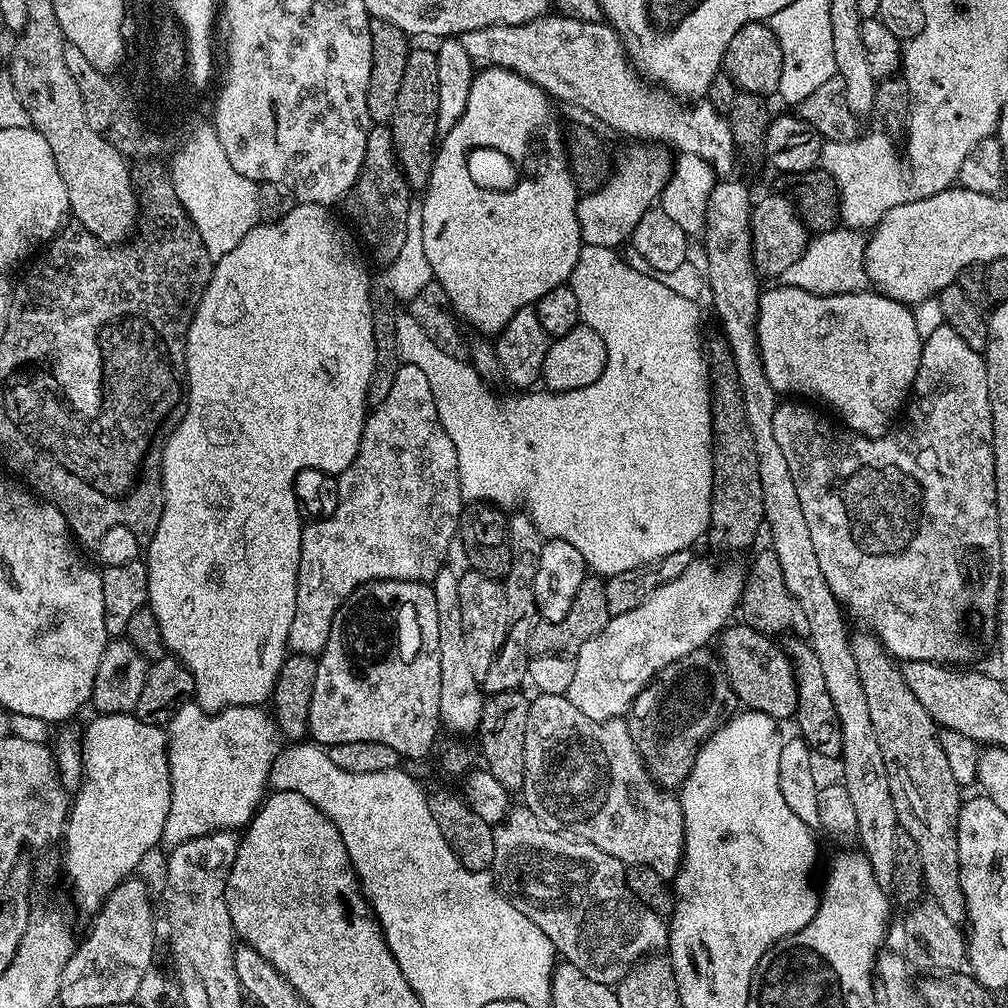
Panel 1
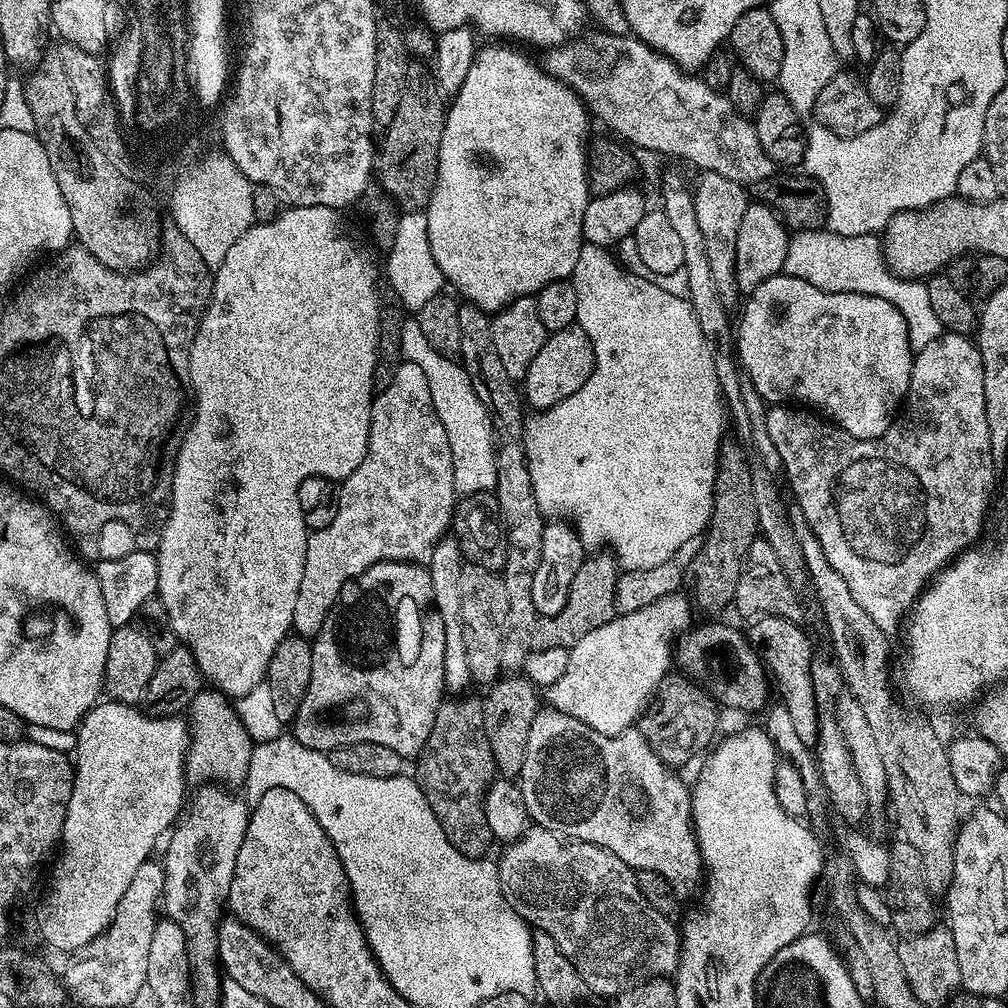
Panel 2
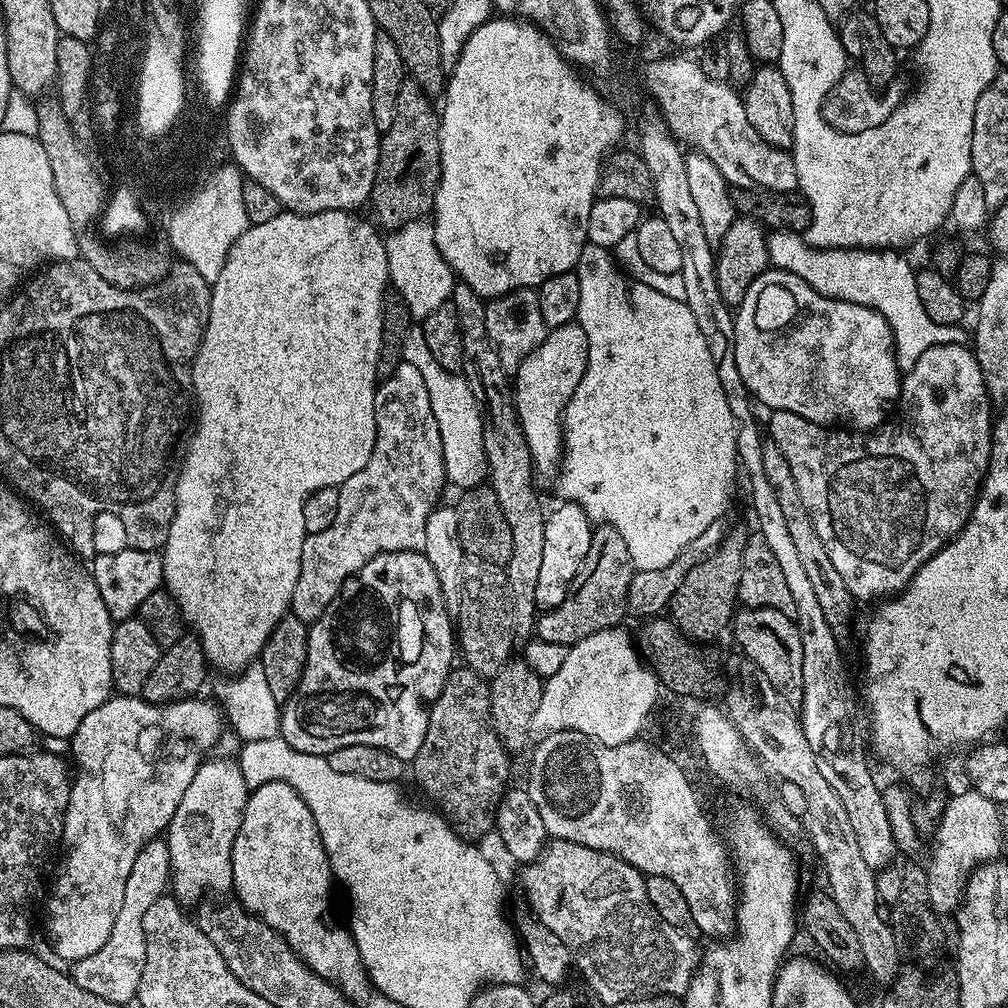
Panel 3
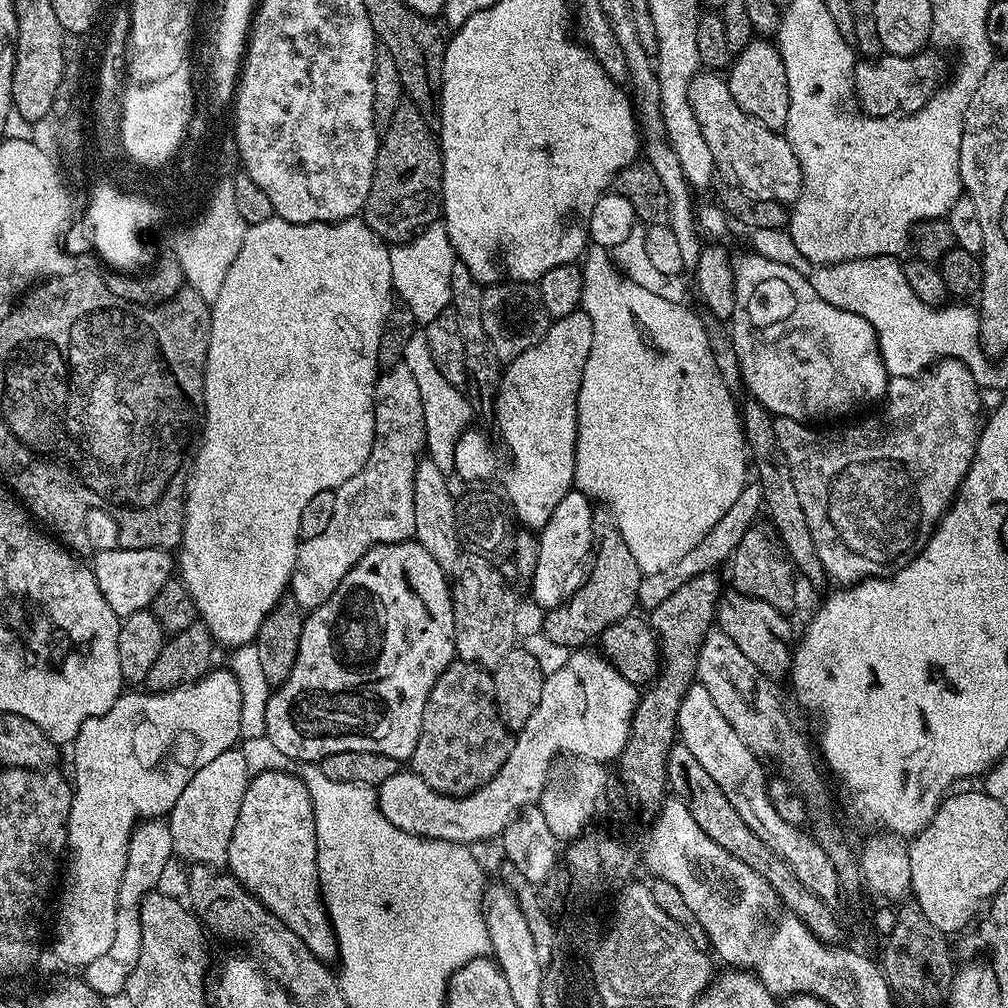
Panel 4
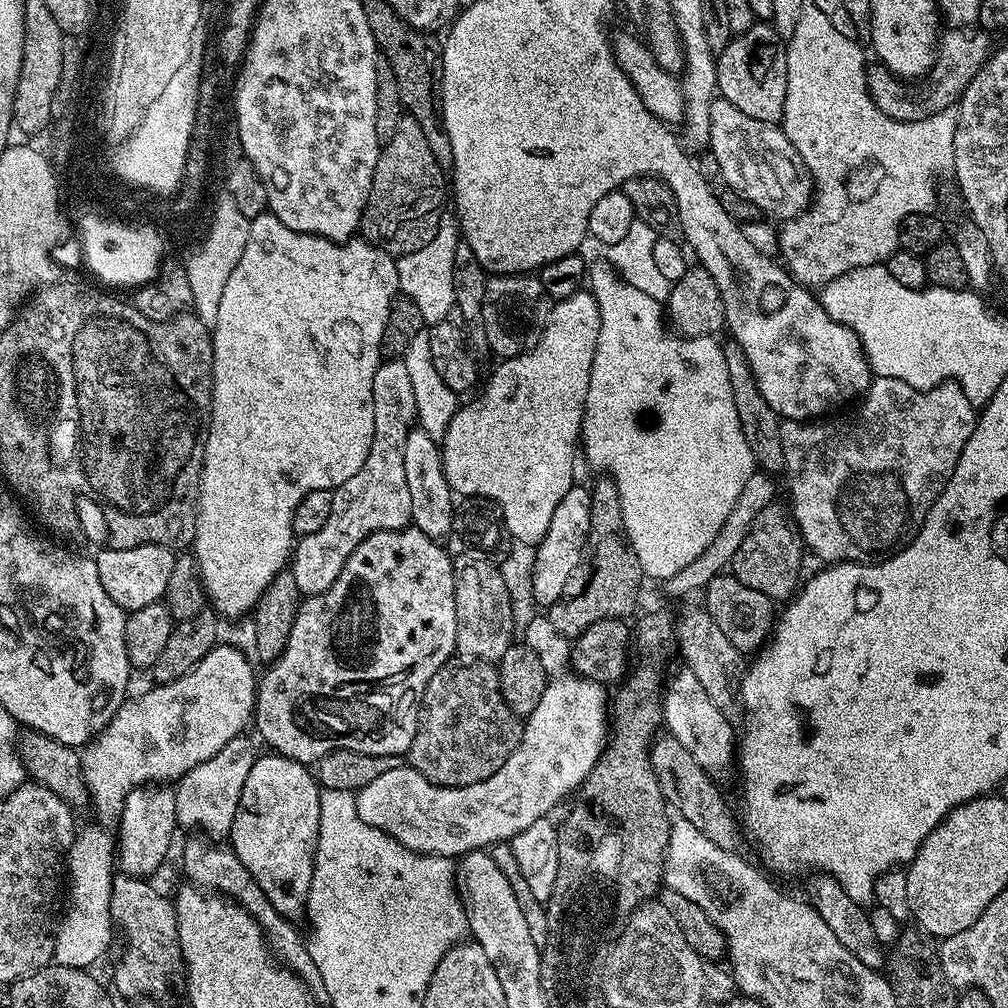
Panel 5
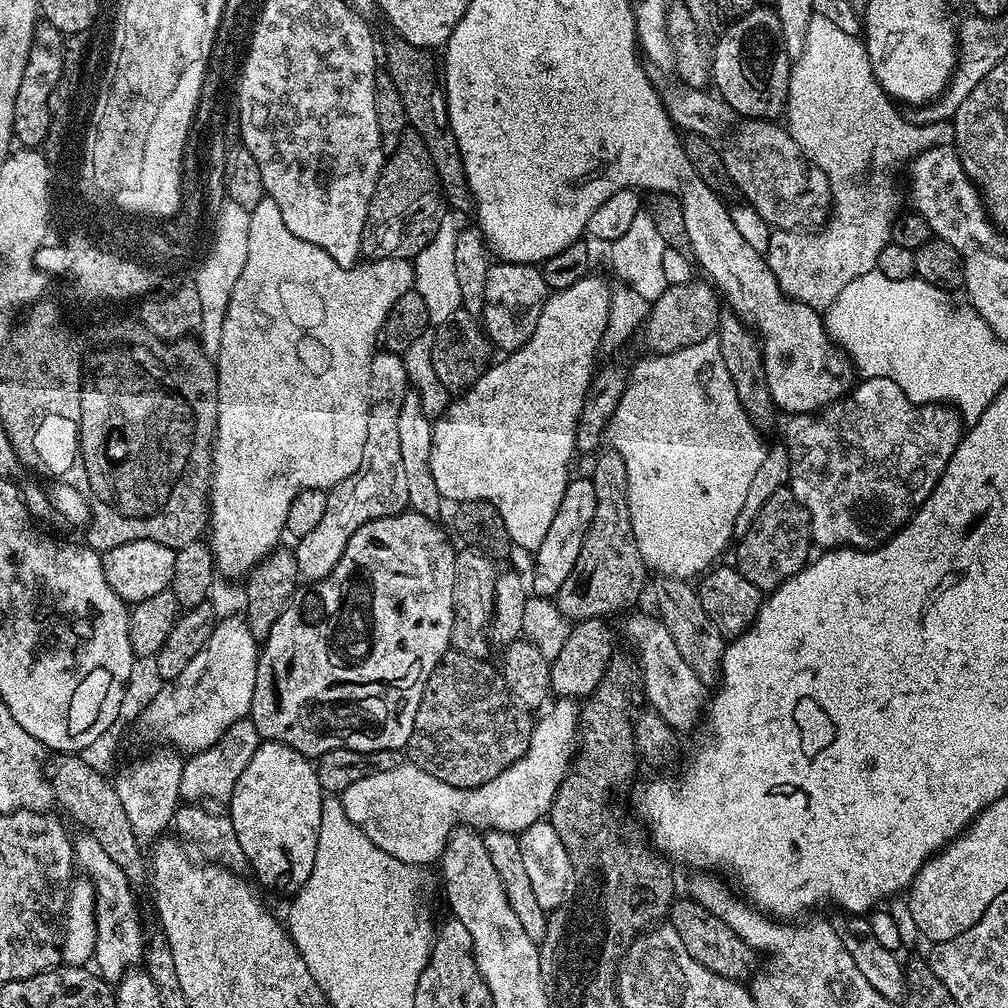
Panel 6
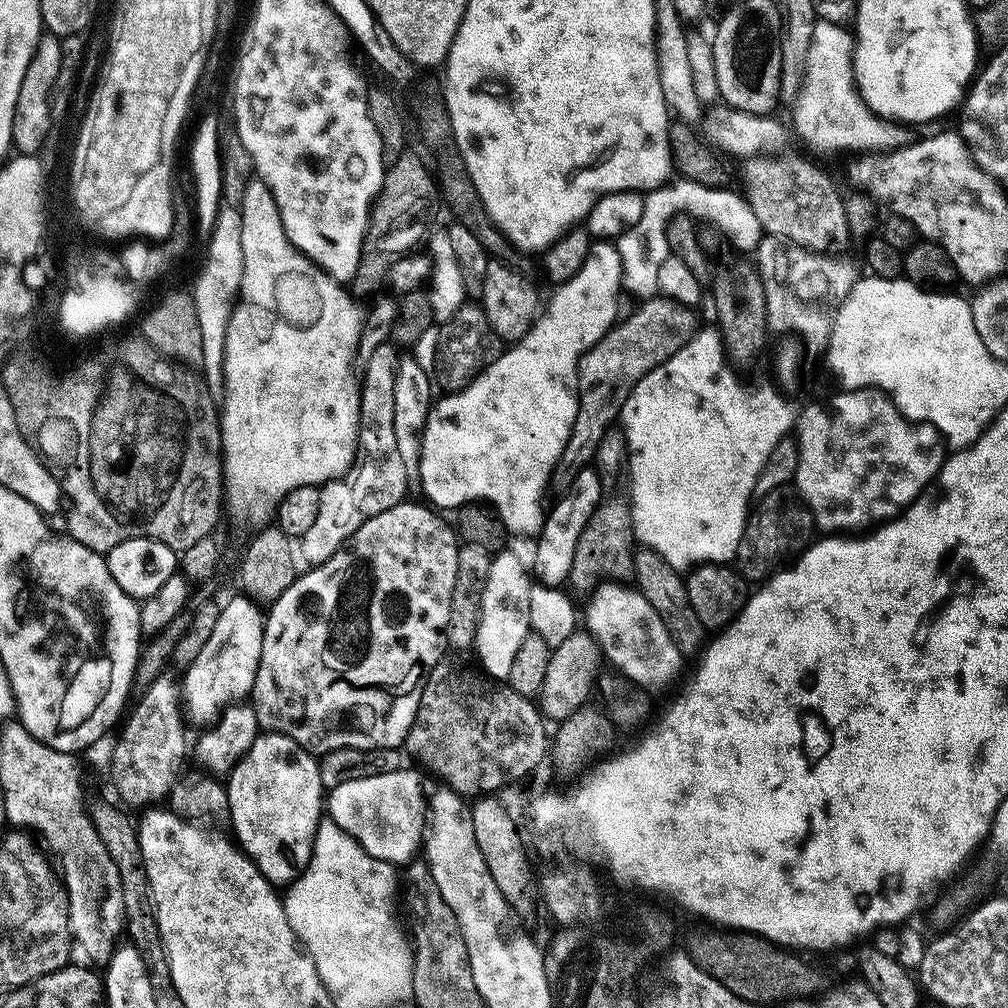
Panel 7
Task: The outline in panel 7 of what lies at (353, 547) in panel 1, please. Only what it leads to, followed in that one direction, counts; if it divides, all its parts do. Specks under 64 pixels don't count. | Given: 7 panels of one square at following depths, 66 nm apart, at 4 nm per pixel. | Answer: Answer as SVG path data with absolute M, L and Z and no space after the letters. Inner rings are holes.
M387 342L378 346L374 354L363 363L362 385L360 389L360 447L358 459L349 472L339 476L337 480L330 480L320 488L320 503L318 514L310 530L299 537L298 552L305 565L315 566L326 562L338 551L339 548L350 539L354 530L362 526L374 514L382 514L382 510L390 510L390 506L405 503L410 487L410 481L406 474L406 466L402 463L402 457L398 451L398 441L394 438L394 380L396 378L396 361L398 359L397 345Z

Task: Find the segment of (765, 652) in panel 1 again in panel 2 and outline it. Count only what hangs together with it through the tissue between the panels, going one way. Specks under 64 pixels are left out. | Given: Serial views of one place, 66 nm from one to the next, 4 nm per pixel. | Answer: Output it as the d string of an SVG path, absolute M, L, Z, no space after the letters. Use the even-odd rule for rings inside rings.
M704 624L698 628L689 631L675 645L674 660L678 668L680 664L679 671L706 686L712 699L721 705L729 704L744 712L756 712L760 707L763 709L769 703L770 680L766 675L764 661L748 643L747 635L728 624Z

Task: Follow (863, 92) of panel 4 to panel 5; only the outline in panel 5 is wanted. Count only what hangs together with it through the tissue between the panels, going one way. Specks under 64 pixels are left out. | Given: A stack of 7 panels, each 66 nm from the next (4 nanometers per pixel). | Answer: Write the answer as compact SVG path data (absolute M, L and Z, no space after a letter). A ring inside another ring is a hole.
M972 26L947 29L939 39L935 62L922 86L905 84L883 64L871 63L866 76L872 100L890 120L896 121L921 121L922 118L951 109L991 55L992 45L987 36L985 31Z

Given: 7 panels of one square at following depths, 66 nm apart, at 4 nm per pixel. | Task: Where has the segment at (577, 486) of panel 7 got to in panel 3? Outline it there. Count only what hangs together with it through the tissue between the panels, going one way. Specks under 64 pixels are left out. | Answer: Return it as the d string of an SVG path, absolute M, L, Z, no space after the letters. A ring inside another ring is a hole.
M560 502L557 505L553 512L547 513L544 521L546 539L542 549L542 566L538 573L538 586L534 586L536 606L540 610L558 606L562 602L562 598L566 598L566 594L582 566L582 558L586 558L586 550L590 550L590 538L594 527L593 521L588 519L582 506L571 502Z

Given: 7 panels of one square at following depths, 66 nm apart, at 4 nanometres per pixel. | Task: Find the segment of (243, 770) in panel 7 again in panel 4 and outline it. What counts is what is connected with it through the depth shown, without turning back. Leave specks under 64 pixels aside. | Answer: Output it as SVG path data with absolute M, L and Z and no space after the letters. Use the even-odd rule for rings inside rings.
M291 771L255 773L249 779L248 789L243 795L241 810L238 811L238 822L234 825L234 834L230 838L229 852L226 868L236 881L243 884L270 914L274 914L306 946L319 960L332 962L337 959L336 935L332 930L332 924L328 920L328 911L324 909L324 902L320 898L320 879L316 869L316 823L314 822L314 810L310 802L310 794L306 786L300 781L299 775Z

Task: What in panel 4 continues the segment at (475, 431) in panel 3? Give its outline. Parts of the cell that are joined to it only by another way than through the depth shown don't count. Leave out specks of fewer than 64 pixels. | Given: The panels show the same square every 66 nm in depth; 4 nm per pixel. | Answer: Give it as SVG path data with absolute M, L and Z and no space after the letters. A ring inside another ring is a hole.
M414 338L406 342L403 364L408 367L410 374L414 374L414 382L418 382L418 390L422 394L422 414L426 418L427 455L446 474L454 468L454 450L458 438L469 427L472 420L472 404L463 395L461 389L455 388L434 366L434 358L430 358L430 350L423 339Z

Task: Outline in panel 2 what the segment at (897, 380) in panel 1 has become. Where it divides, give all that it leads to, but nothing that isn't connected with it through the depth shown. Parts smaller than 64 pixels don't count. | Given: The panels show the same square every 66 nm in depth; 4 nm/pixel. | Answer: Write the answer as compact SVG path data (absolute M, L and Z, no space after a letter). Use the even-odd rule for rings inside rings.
M787 274L770 277L766 282L759 284L745 300L748 301L744 304L744 314L740 318L740 324L738 320L736 332L738 363L747 383L752 384L758 390L758 394L765 402L772 406L785 402L795 402L797 405L807 406L819 413L821 417L827 418L836 427L841 428L846 434L859 440L877 440L890 427L898 415L898 409L907 397L914 359L914 349L908 337L906 318L893 304L882 298L874 298L866 294L823 292L818 286L810 286L810 282Z

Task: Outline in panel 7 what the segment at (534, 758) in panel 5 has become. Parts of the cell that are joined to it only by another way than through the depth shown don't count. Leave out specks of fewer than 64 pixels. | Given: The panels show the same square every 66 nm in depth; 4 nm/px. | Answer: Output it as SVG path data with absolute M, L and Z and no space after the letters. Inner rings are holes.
M407 767L394 774L374 774L374 778L354 778L354 782L334 786L326 796L326 816L353 836L366 854L397 866L407 865L424 842L426 800L420 797L419 778Z

